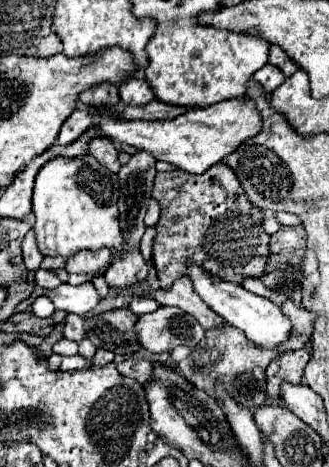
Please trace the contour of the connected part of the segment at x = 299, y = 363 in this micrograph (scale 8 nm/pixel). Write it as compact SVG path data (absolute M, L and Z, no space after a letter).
M306 349L288 351L286 355L280 355L278 359L274 359L266 369L268 399L272 399L272 401L280 399L282 383L294 383L294 385L302 383L302 375L304 375L304 367L306 367L308 359L310 359L310 355Z

